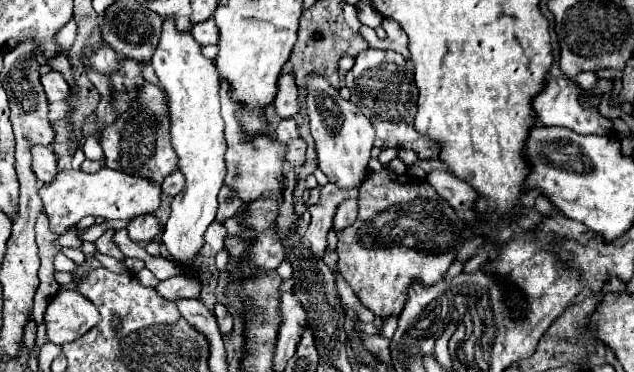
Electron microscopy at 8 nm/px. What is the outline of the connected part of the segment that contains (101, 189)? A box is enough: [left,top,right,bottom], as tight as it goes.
[39,166,163,234]

